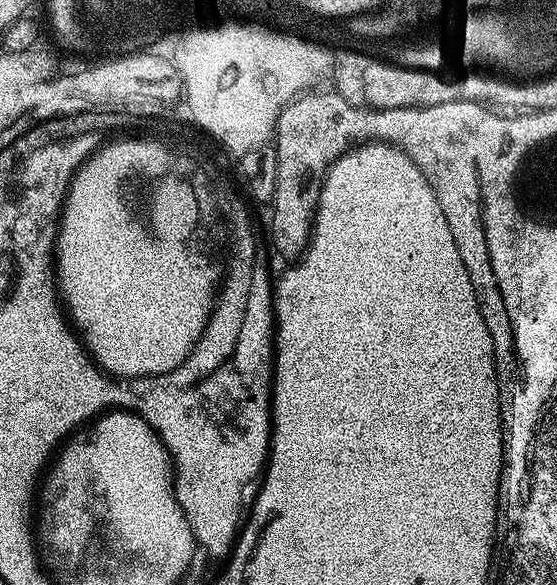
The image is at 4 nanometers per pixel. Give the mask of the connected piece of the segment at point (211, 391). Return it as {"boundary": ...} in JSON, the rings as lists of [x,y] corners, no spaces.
{"boundary":[[[262,260],[255,261],[254,267],[252,268],[252,284],[248,292],[248,308],[244,308],[244,324],[240,324],[240,336],[236,340],[236,348],[232,352],[232,356],[223,360],[220,364],[220,368],[213,370],[208,377],[193,383],[186,390],[163,393],[166,394],[163,398],[158,394],[146,394],[139,400],[138,406],[136,406],[137,413],[141,414],[142,419],[158,433],[158,439],[166,445],[166,449],[170,452],[174,468],[174,477],[176,479],[178,503],[184,512],[184,516],[188,520],[188,524],[192,528],[195,543],[197,543],[201,549],[203,546],[203,548],[214,558],[222,558],[230,549],[232,549],[231,551],[235,549],[236,539],[243,529],[243,527],[241,528],[242,521],[245,520],[246,514],[248,518],[248,515],[254,509],[254,502],[258,499],[258,490],[262,487],[262,480],[266,472],[266,464],[270,457],[270,439],[272,437],[272,367],[274,365],[274,336],[276,333],[274,291],[275,287],[272,285],[272,278],[270,282],[269,268],[262,263]]]}

